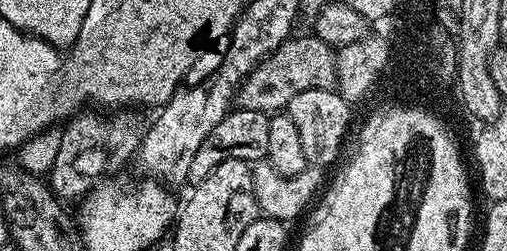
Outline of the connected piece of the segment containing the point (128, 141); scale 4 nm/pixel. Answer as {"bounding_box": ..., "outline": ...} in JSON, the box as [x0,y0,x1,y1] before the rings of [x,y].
{"bounding_box":[47,113,143,201],"outline":[[[78,113],[64,124],[59,141],[59,153],[55,153],[53,167],[47,173],[47,186],[50,191],[61,201],[74,199],[80,201],[102,182],[104,175],[109,175],[112,171],[117,171],[129,158],[138,154],[141,145],[143,127],[137,123],[128,123],[125,119],[108,119],[108,114],[85,115]]]}

